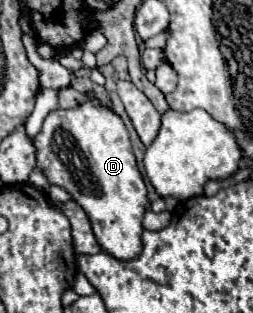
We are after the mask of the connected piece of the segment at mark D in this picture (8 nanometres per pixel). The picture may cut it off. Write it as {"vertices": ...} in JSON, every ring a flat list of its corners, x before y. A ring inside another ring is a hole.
{"vertices":[[88,96,88,102,74,110,50,112,34,144,38,144,36,166,46,174,50,184,66,188,84,208,100,248,116,260,138,258,142,252,142,216,148,198,120,116,102,106,100,100]]}

